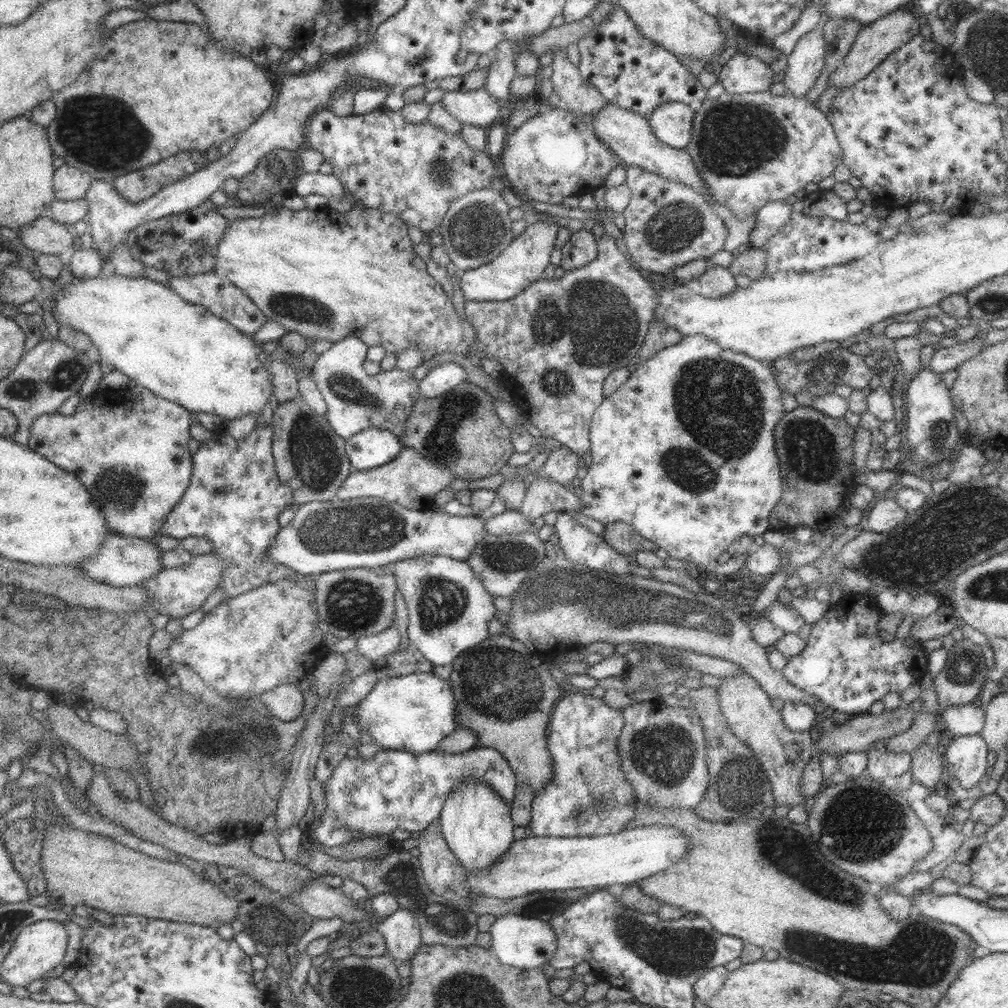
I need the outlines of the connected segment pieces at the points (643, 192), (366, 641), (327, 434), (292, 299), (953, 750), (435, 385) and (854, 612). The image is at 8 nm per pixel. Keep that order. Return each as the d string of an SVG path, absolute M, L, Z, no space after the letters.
M628 165L623 183L631 196L622 210L622 241L630 260L644 273L669 274L673 267L695 259L709 259L723 249L727 229L722 215L694 188Z
M391 625L383 633L357 639L355 650L360 657L380 662L383 657L387 658L400 645L400 636L395 625Z
M298 394L293 400L278 403L273 408L270 427L276 473L278 479L291 488L292 502L299 506L334 499L338 486L352 468L345 453L345 440L333 432L326 415L317 414Z
M276 204L267 208L266 212L260 217L237 218L226 224L225 230L219 239L212 272L217 276L228 280L235 288L243 291L257 309L267 318L282 324L286 332L298 332L305 340L307 337L319 340L338 341L346 336L356 336L361 348L373 345L381 345L385 354L397 356L403 349L417 347L424 360L431 359L435 354L442 352L454 352L455 354L466 354L466 350L471 346L475 333L473 327L467 319L459 319L451 304L451 300L445 295L439 283L437 283L426 271L425 263L413 251L412 243L407 237L408 226L394 212L383 212L374 208L367 208L362 204L361 208L350 207L347 212L333 211L331 208L321 208L312 210L304 209L293 211Z
M978 734L946 737L941 751L945 756L946 784L952 784L953 780L947 779L952 775L961 789L975 792L977 782L986 774L987 750L986 742Z
M444 362L431 367L429 372L419 380L420 398L433 398L453 387L465 383L466 372L455 362Z
M856 593L843 594L811 625L805 648L799 655L786 662L781 670L783 676L793 686L820 699L827 706L828 712L845 712L851 717L864 714L873 702L881 700L887 692L900 693L909 684L918 683L927 673L927 653L923 650L921 642L913 636L883 642L877 636L877 622L882 615L882 610L873 600L865 600Z

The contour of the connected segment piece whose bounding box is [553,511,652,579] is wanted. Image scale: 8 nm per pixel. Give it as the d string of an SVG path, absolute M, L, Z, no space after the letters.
M559 511L557 512L555 524L553 525L553 534L558 537L557 545L567 561L574 564L584 565L589 569L605 571L605 573L613 573L613 575L623 577L627 575L635 575L645 579L652 578L651 570L647 570L647 568L643 568L643 566L639 566L638 564L635 564L635 566L629 564L627 556L615 552L613 548L609 548L600 536L592 534L585 528L585 526L581 526L581 524L575 522L574 519L575 518L573 518L569 512Z

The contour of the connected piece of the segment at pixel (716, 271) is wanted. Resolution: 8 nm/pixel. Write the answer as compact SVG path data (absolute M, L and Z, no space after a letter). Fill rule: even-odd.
M710 264L701 276L684 282L693 292L707 298L721 298L735 288L735 278L727 267Z

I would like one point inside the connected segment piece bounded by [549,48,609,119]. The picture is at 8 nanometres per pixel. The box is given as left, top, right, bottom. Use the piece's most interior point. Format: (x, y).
(575, 94)

